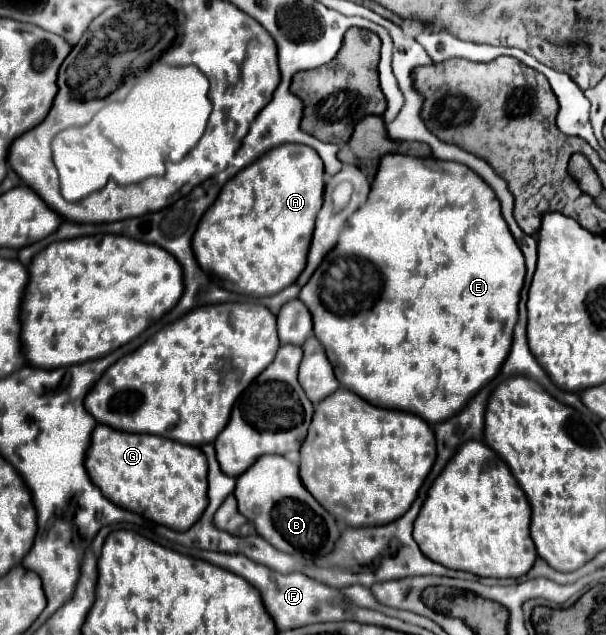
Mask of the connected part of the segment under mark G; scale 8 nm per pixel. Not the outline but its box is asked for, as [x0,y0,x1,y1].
[85,424,207,532]

